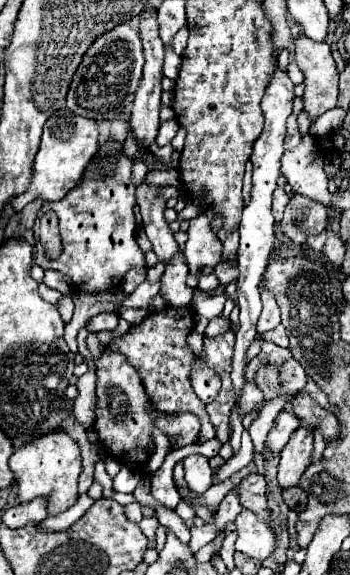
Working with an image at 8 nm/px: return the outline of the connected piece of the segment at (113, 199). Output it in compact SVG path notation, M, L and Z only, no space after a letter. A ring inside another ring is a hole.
M105 140L99 154L85 170L83 182L73 188L63 202L47 202L38 213L32 228L35 237L36 259L41 268L53 268L73 280L73 288L81 292L107 292L121 286L125 272L131 268L147 268L145 254L135 240L135 186L131 184L131 160L123 156L123 146ZM47 210L59 216L59 230L63 252L59 258L49 260L39 241L40 218Z

